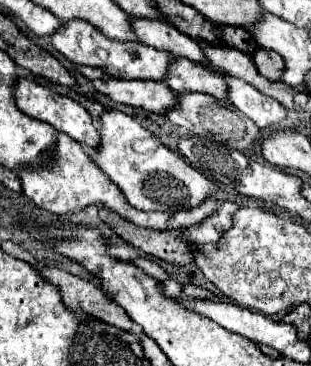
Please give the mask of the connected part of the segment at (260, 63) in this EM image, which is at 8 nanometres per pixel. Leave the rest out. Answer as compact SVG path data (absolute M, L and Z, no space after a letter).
M258 47L256 53L252 53L252 59L254 59L258 71L260 71L264 77L268 77L268 79L272 79L272 81L278 81L278 79L282 77L282 69L284 69L282 65L284 65L284 61L282 61L282 57L280 57L276 51Z

